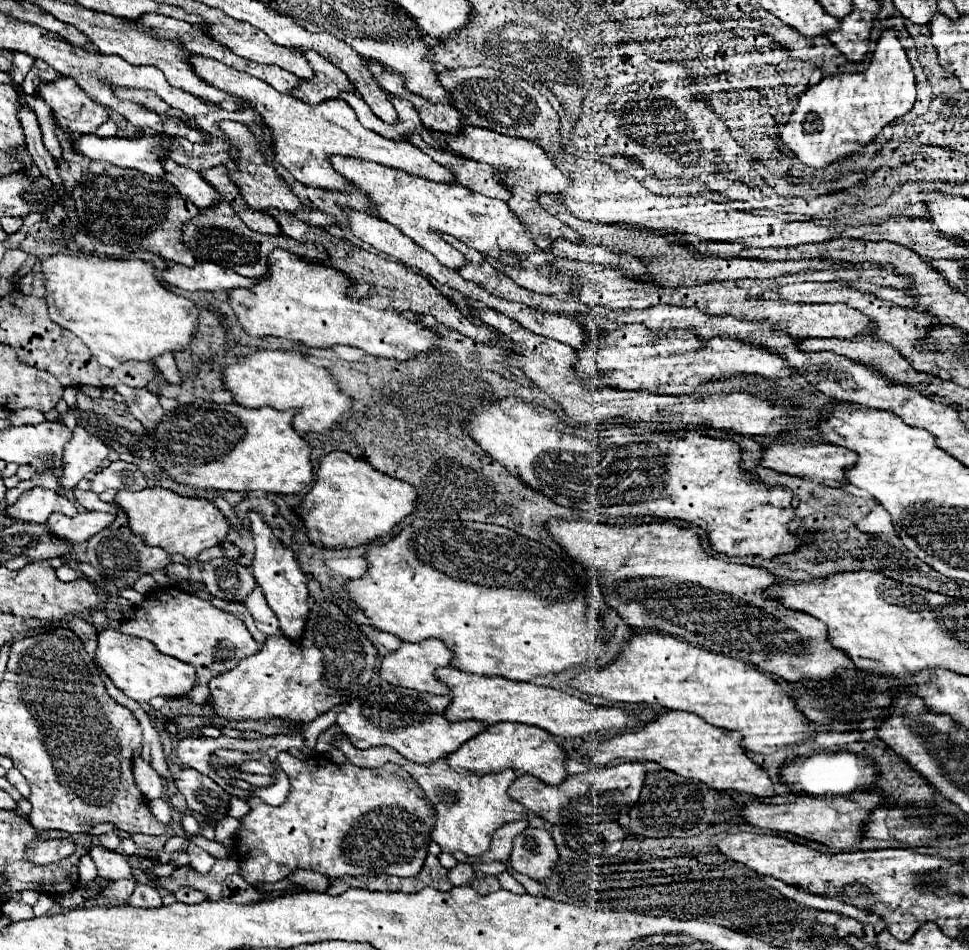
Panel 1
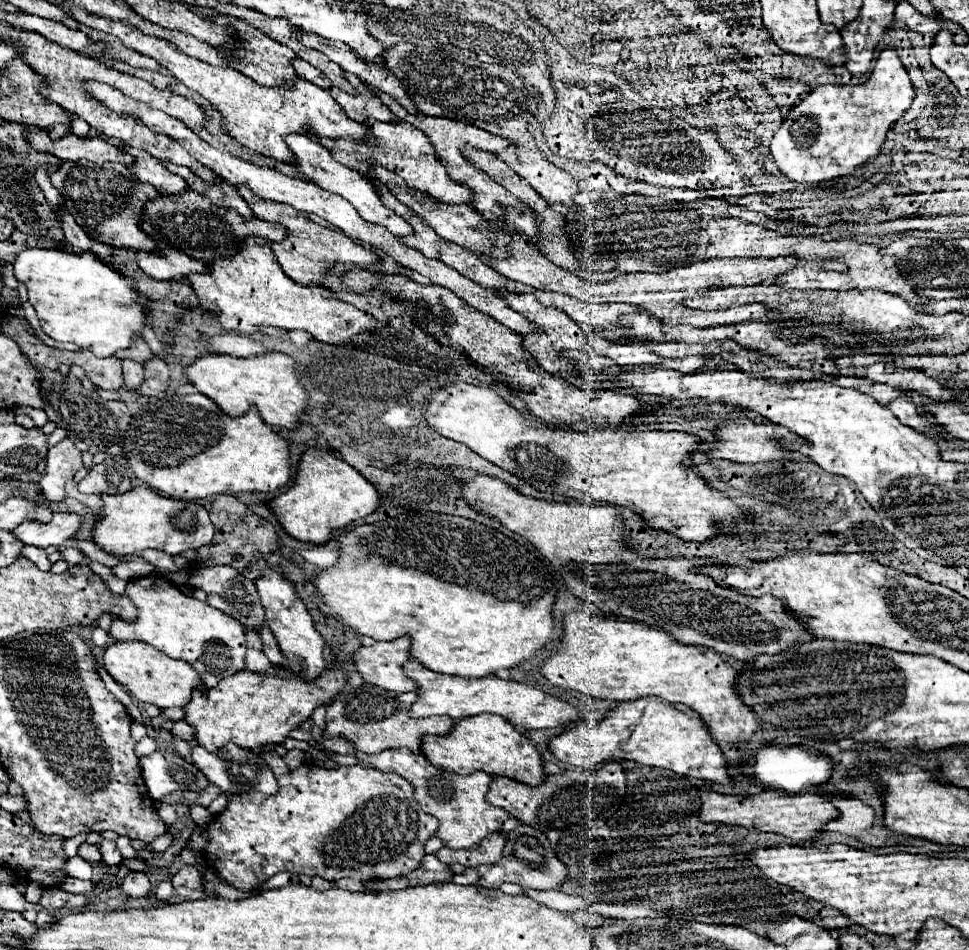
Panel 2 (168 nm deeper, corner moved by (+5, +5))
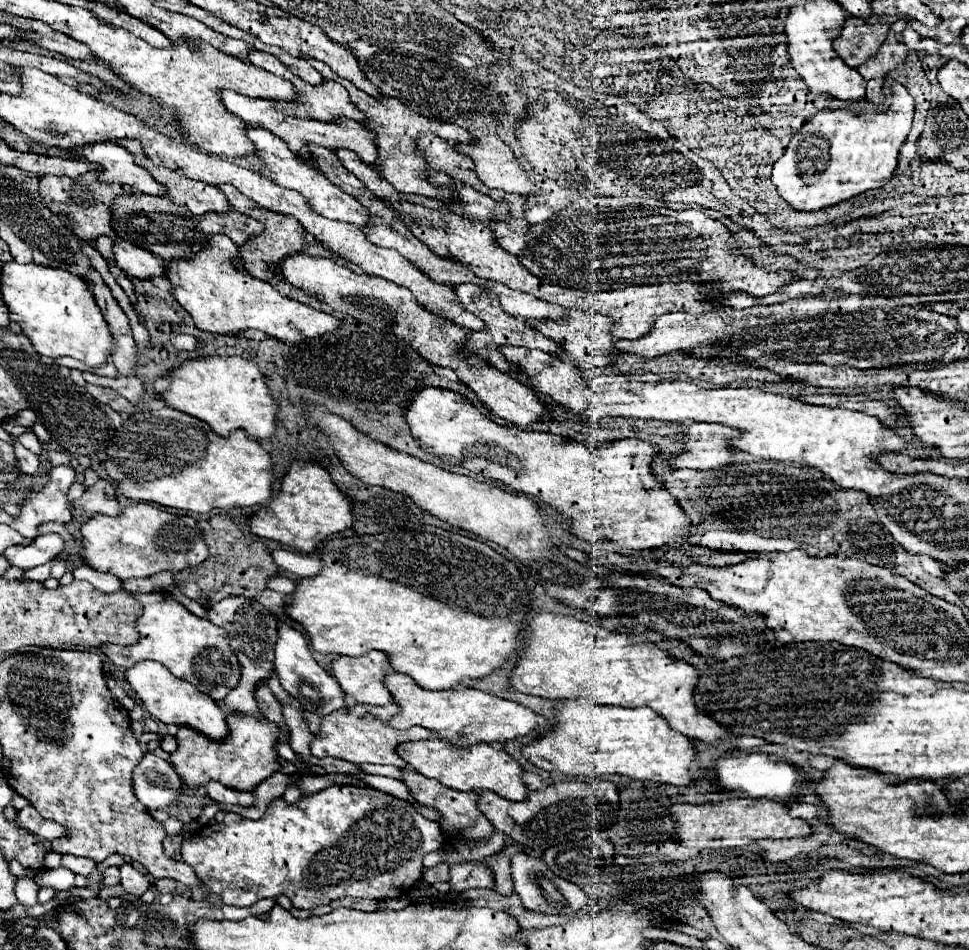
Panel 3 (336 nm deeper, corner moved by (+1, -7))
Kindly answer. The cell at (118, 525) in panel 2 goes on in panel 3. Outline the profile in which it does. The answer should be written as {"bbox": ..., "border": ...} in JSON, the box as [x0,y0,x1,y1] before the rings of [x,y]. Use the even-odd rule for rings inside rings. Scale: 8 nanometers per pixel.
{"bbox":[80,503,208,579],"border":[[[134,503],[116,517],[94,515],[80,527],[82,561],[102,573],[112,573],[118,579],[152,577],[160,571],[182,571],[200,565],[208,557],[198,523],[190,515],[168,513],[150,503]]]}

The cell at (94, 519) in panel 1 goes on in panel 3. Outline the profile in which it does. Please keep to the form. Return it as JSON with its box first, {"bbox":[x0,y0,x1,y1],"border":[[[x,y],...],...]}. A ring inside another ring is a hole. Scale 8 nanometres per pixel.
{"bbox":[2,533,64,571],"border":[[[48,533],[48,535],[38,535],[30,545],[12,545],[2,555],[6,557],[10,567],[26,571],[58,557],[62,549],[64,549],[62,537],[56,533]]]}

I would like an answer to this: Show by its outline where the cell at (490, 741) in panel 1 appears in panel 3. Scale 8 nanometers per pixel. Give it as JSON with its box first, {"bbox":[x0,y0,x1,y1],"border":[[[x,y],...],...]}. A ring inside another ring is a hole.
{"bbox":[396,739,528,801],"border":[[[426,739],[426,741],[412,741],[396,747],[396,753],[418,773],[424,777],[436,779],[444,787],[456,789],[456,791],[494,791],[496,795],[508,799],[508,801],[524,801],[528,795],[526,785],[522,783],[520,775],[524,773],[522,767],[502,749],[494,749],[488,743],[476,743],[466,749],[458,749],[448,745],[442,739]]]}

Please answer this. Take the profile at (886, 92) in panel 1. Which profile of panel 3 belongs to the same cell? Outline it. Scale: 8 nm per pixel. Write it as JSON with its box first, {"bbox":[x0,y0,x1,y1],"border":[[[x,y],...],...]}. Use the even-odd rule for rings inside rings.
{"bbox":[772,85,914,211],"border":[[[892,85],[892,103],[886,113],[862,113],[854,115],[850,111],[818,111],[808,119],[802,129],[792,137],[784,155],[774,163],[772,183],[776,185],[780,197],[788,201],[796,211],[818,211],[830,205],[848,201],[864,191],[878,189],[896,175],[898,151],[908,137],[914,115],[914,99],[904,85]]]}

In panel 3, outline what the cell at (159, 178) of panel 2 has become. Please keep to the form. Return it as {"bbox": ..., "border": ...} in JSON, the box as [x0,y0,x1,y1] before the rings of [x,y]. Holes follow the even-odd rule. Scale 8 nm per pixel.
{"bbox":[70,143,166,195],"border":[[[96,143],[70,151],[72,157],[84,159],[88,163],[98,163],[102,171],[98,171],[98,181],[102,183],[120,183],[136,189],[138,193],[148,195],[166,195],[164,185],[156,183],[154,177],[138,167],[124,147],[116,143]]]}

